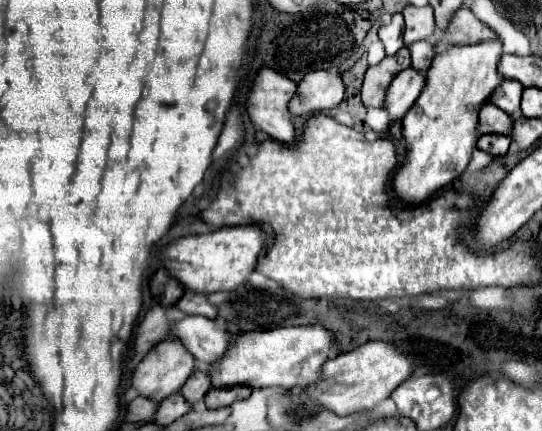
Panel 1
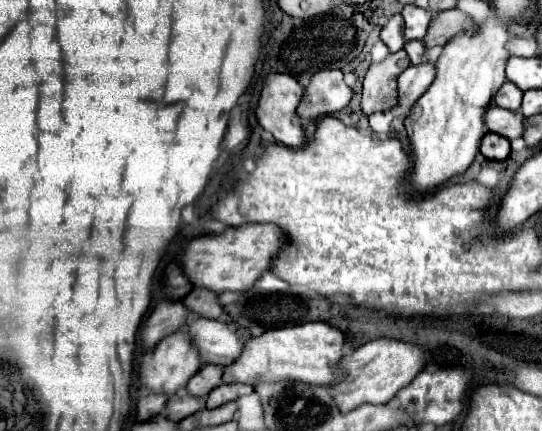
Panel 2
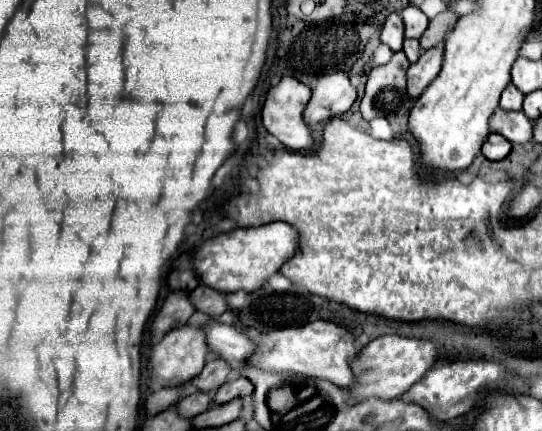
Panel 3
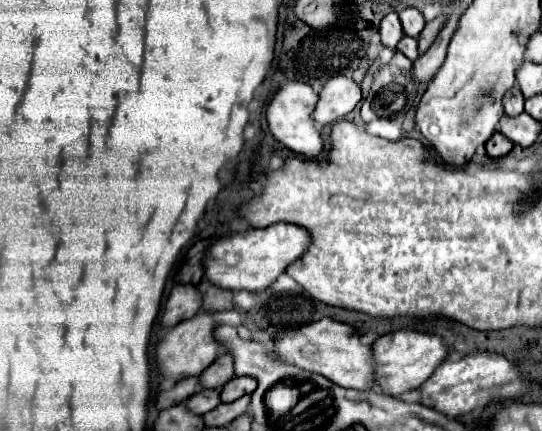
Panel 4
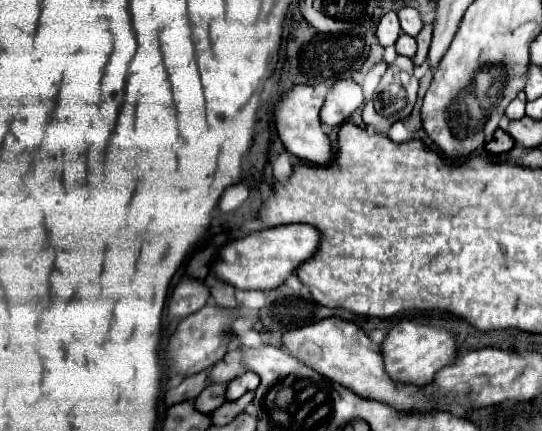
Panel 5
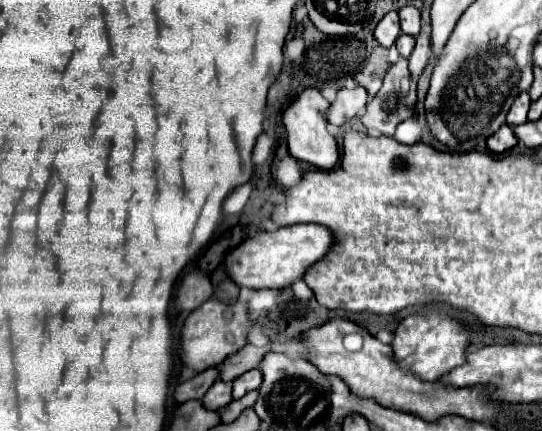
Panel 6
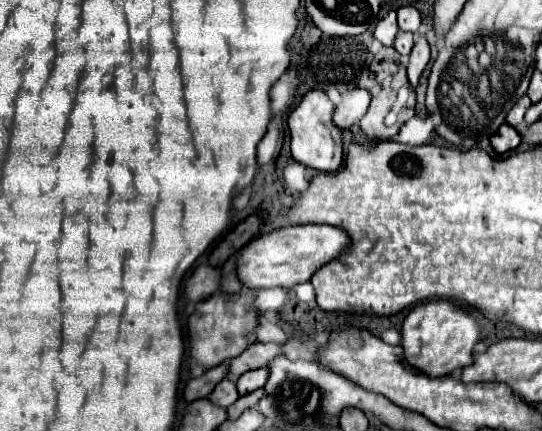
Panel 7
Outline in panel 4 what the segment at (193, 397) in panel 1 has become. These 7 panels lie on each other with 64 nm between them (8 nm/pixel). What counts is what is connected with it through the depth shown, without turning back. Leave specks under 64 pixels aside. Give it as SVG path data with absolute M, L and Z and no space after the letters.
M224 354L216 358L214 364L210 364L202 374L200 382L204 388L218 388L224 386L228 380L234 378L234 360L230 354Z

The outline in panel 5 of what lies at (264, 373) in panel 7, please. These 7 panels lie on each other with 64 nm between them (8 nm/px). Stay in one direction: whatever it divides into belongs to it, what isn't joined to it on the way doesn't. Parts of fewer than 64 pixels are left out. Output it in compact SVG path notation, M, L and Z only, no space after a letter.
M244 372L242 376L234 378L234 380L228 384L226 396L228 396L228 400L236 400L236 398L244 396L246 392L254 390L258 384L260 384L260 376L256 376L254 372Z

